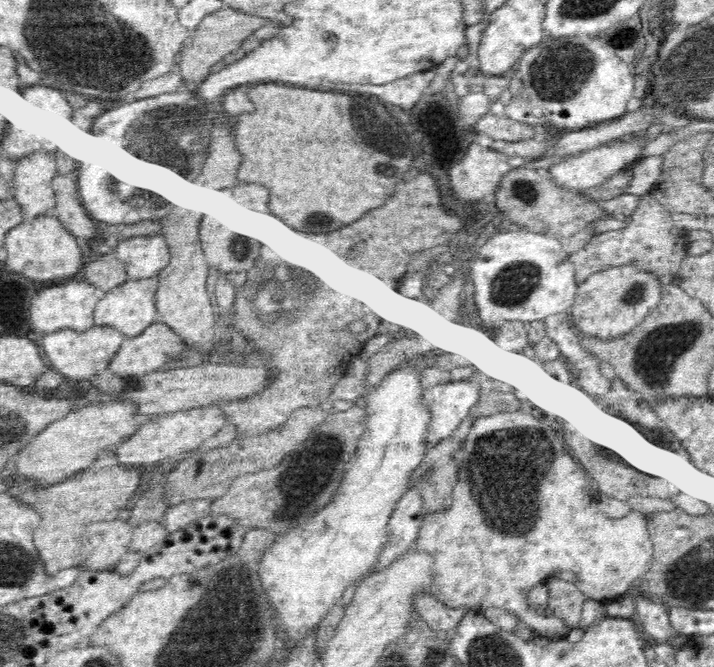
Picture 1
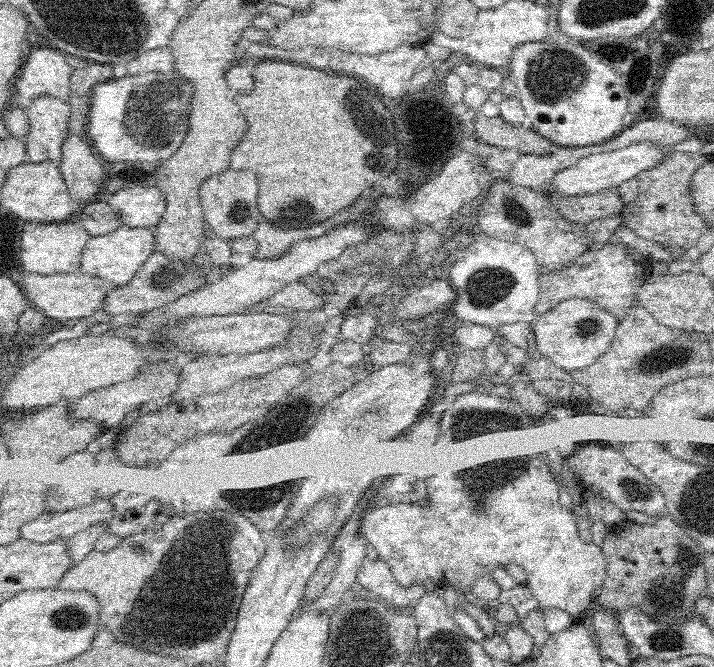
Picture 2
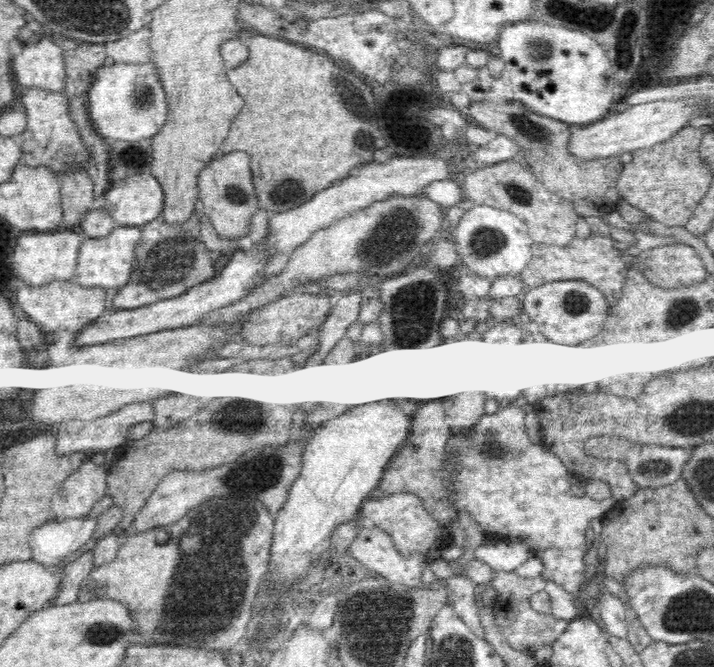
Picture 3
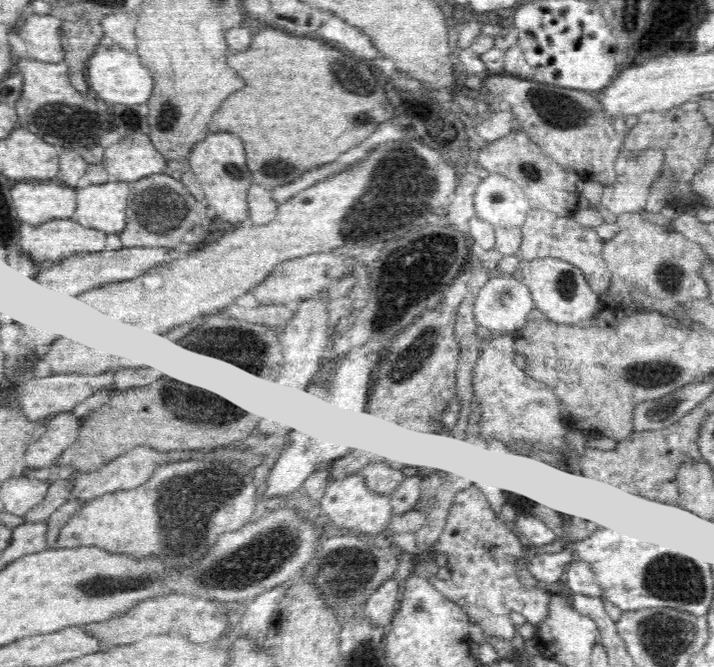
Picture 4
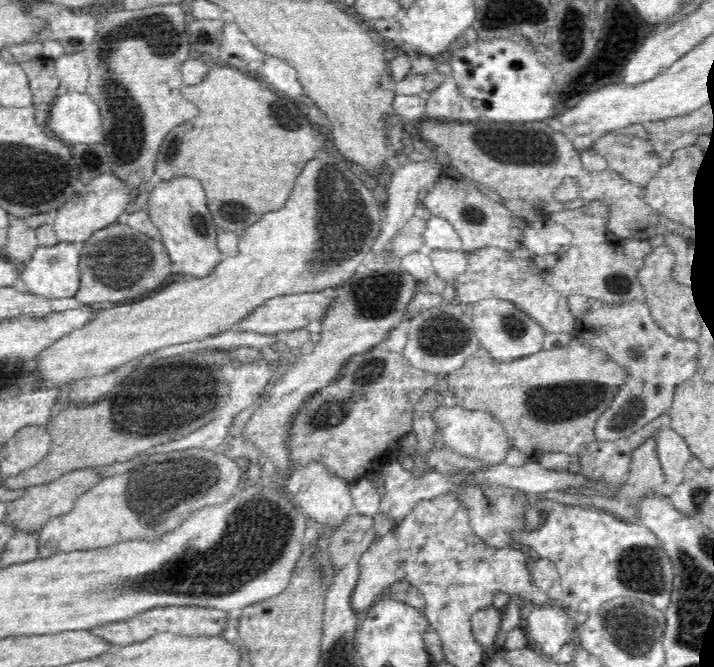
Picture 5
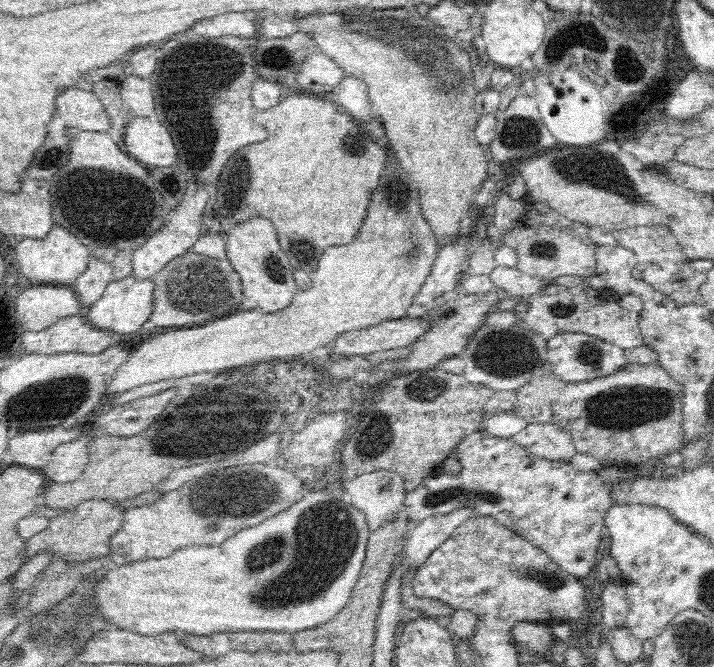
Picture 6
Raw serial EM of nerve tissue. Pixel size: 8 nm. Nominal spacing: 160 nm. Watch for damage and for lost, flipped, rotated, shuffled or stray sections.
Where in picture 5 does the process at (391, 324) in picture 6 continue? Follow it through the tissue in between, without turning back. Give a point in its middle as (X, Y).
(278, 317)

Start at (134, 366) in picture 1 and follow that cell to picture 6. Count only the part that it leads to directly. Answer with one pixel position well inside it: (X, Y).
(191, 289)

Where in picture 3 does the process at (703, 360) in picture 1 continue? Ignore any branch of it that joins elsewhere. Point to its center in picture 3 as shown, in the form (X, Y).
(648, 318)

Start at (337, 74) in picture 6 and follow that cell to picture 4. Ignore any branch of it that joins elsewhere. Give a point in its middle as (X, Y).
(289, 15)

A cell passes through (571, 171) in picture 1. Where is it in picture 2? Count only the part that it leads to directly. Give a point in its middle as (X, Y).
(607, 170)

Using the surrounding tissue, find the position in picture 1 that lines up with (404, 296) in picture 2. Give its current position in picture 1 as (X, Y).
(431, 296)

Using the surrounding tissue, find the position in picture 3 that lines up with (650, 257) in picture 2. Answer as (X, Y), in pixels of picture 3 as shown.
(643, 232)

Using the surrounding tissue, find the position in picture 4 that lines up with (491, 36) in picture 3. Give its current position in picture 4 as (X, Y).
(504, 4)

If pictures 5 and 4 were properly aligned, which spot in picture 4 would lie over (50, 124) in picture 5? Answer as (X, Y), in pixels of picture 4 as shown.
(98, 83)

